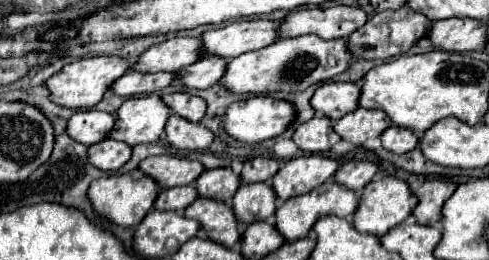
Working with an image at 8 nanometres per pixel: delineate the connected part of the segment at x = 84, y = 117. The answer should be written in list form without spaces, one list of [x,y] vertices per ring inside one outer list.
[[[77,111],[67,125],[67,133],[71,139],[93,145],[107,139],[107,133],[115,127],[115,113],[101,113],[101,111]]]

